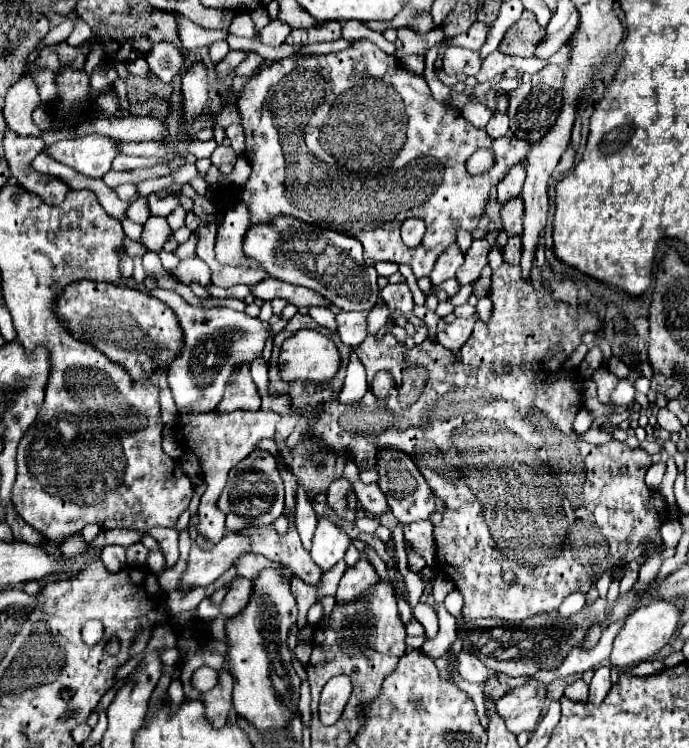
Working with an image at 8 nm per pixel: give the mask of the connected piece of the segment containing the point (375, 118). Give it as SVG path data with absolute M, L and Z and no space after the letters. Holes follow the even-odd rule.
M357 40L347 50L341 50L341 52L335 52L335 54L307 54L307 56L283 58L283 60L271 64L269 68L263 68L257 76L253 76L249 80L249 84L245 86L241 98L237 100L237 106L239 106L239 112L241 112L241 126L245 128L245 158L251 164L251 176L249 176L249 180L243 186L237 186L237 188L235 186L223 186L219 190L217 200L215 200L217 214L223 214L235 202L243 202L243 204L247 204L249 214L251 214L249 224L265 224L265 222L271 222L275 216L291 216L291 218L297 218L301 222L307 222L307 224L313 224L313 226L319 226L319 228L335 228L339 232L343 232L343 234L351 234L353 238L357 238L363 244L363 248L365 248L365 252L363 252L365 264L375 264L375 262L381 262L381 260L395 262L395 264L409 264L417 278L429 276L433 266L435 266L435 260L441 256L441 252L445 252L445 248L451 242L455 242L455 226L463 226L467 232L477 228L479 218L481 218L481 214L485 210L485 204L487 204L487 198L489 198L491 184L499 182L501 174L505 174L505 170L509 170L509 166L515 166L517 162L525 162L527 160L527 152L529 152L529 144L519 140L519 138L515 138L513 134L507 134L503 138L489 138L489 134L485 130L471 126L461 116L461 112L457 108L453 108L449 104L435 102L435 98L431 96L431 90L429 90L429 86L427 86L423 76L407 72L399 64L397 58L387 56L383 50L379 50L369 40ZM297 140L303 140L305 150L309 150L309 154L313 158L295 158L295 144L297 144ZM477 148L489 148L495 154L495 166L489 172L485 172L485 174L473 176L473 174L469 174L465 170L465 162L467 162L467 158ZM325 168L341 170L341 172L333 172L335 176L333 174L329 176L329 172L325 174ZM411 216L421 218L427 224L425 238L423 238L423 242L417 248L407 248L403 244L403 240L401 240L401 234L399 234L399 228L401 228L403 220L407 220Z

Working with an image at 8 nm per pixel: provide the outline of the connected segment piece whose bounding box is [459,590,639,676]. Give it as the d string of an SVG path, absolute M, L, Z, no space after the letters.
M633 590L629 594L619 596L611 614L605 614L607 602L599 598L593 604L585 604L581 612L569 618L561 618L557 610L541 614L541 616L531 616L529 620L523 620L523 622L505 622L496 617L487 618L477 620L474 624L474 626L487 628L487 630L471 628L467 624L459 636L463 638L463 648L477 650L479 660L493 672L503 672L507 676L533 676L537 670L559 668L571 648L583 648L585 636L593 624L601 624L603 628L607 628L615 622L623 622L627 610L633 608L633 602L637 600L637 596L639 594L635 594Z

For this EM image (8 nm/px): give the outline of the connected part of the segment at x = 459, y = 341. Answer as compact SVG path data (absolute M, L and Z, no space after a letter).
M455 318L451 324L447 324L447 328L443 332L437 334L437 342L445 344L449 350L457 352L465 342L467 338L471 336L471 330L473 330L473 320L465 320L465 318Z

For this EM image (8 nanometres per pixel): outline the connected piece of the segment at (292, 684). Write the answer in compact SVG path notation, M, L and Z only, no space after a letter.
M265 568L253 580L253 594L245 606L245 610L233 618L225 620L225 634L227 634L227 658L229 658L229 672L233 676L233 706L237 714L259 730L267 728L283 728L289 726L293 714L299 704L299 676L291 664L291 650L287 646L289 628L297 620L297 602L289 590L287 578L281 576L279 568Z

